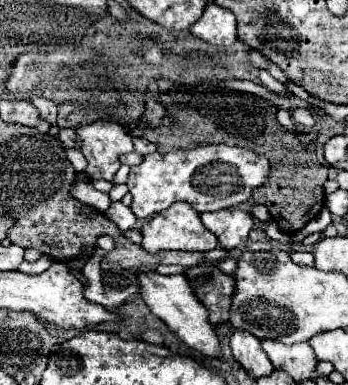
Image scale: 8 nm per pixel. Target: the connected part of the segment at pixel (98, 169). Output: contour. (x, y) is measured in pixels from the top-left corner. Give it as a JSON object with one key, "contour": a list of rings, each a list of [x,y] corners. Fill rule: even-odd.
{"contour":[[[117,122],[83,124],[75,134],[83,142],[81,152],[87,158],[87,168],[83,172],[91,180],[113,180],[121,166],[119,156],[133,150],[133,138]]]}

